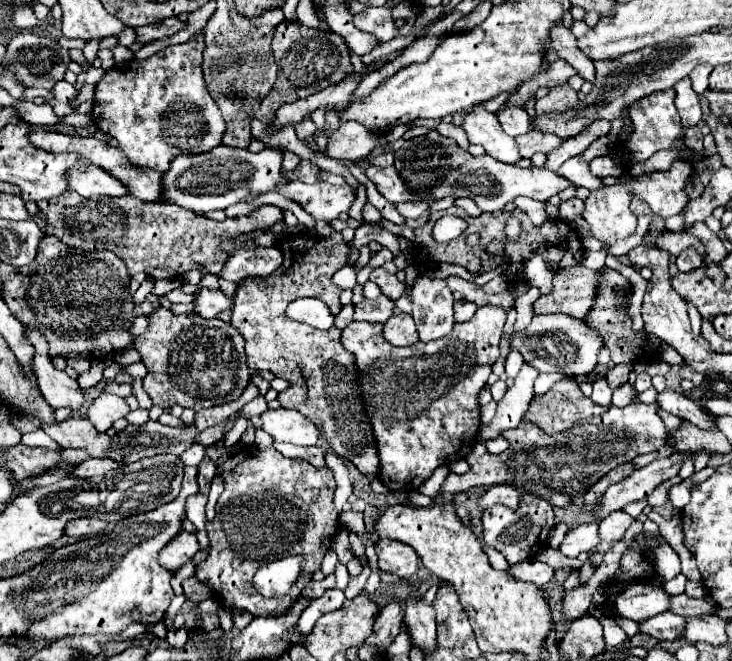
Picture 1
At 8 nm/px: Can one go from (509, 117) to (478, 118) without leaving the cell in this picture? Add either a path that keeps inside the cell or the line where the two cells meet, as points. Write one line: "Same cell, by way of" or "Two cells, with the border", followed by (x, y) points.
Two cells, with the border (497, 114), (498, 120), (500, 121), (500, 124), (502, 125), (504, 132), (512, 136), (512, 138), (516, 139)

